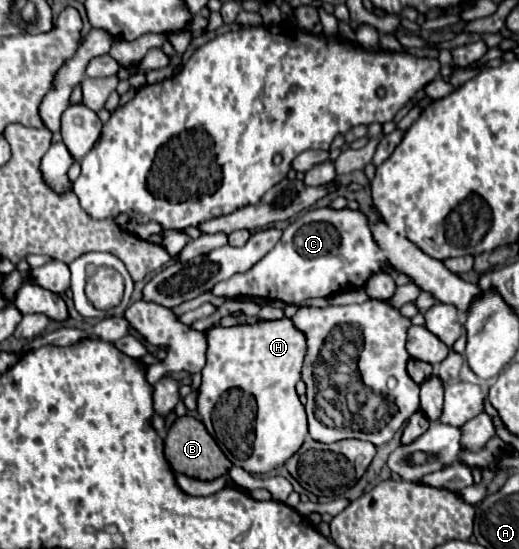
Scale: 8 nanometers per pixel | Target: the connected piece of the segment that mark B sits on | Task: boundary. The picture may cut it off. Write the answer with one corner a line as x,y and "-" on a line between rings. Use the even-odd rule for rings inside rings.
191,416
177,418
175,424
169,428
169,434
165,438
165,458
173,472
185,474
195,480
205,480
205,482
225,476
231,468
231,462
215,444
215,440
209,436
209,432
203,428
203,424

